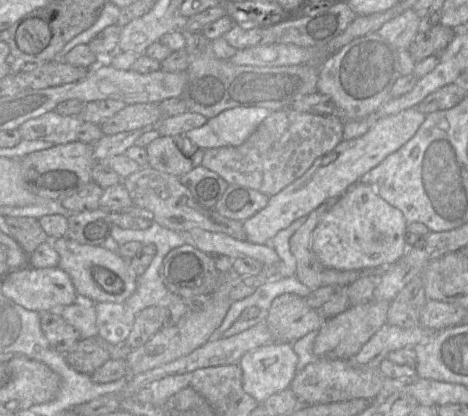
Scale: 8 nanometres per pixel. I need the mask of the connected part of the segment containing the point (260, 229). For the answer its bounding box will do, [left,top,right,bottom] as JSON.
[243,107,426,244]

